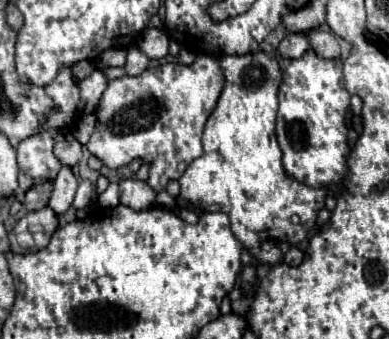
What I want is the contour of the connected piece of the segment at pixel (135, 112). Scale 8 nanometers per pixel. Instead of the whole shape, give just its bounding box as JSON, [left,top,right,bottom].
[89,55,223,193]

